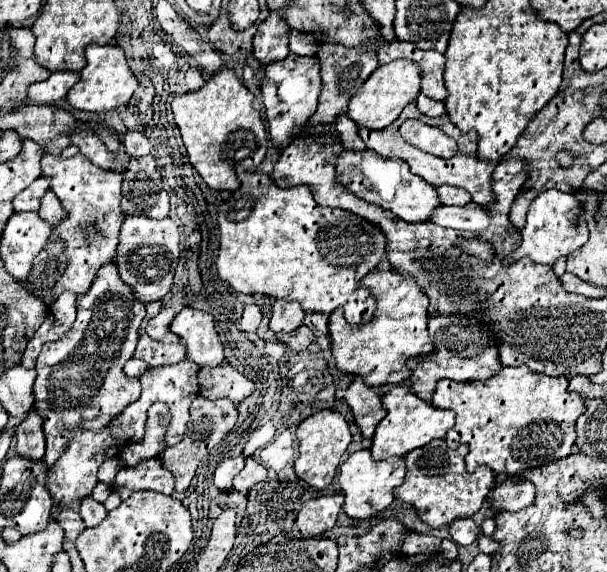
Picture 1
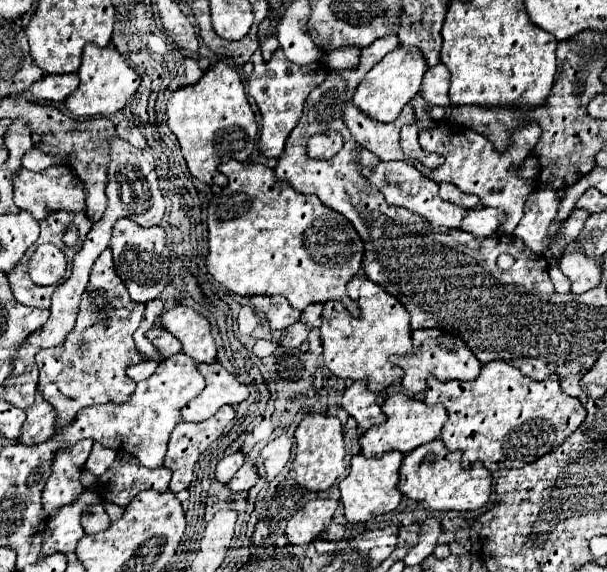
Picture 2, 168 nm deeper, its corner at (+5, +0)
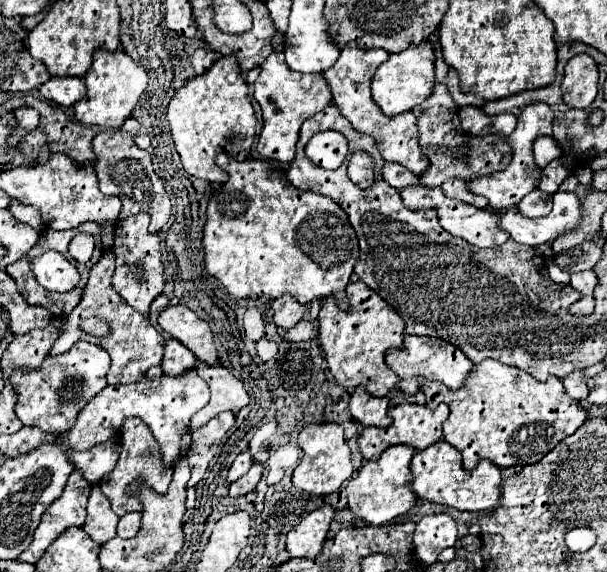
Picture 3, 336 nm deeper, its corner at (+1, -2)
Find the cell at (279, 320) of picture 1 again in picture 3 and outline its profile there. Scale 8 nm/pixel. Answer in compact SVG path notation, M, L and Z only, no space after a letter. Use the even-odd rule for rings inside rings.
M289 293L277 297L271 307L273 307L273 313L275 313L273 319L275 319L277 327L281 327L281 329L289 329L295 323L299 323L303 319L305 311L307 311L307 307L297 303L295 297L289 295Z

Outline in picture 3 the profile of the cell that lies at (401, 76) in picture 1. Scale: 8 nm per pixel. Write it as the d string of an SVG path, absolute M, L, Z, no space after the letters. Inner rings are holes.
M423 41L417 47L411 47L407 51L393 53L375 73L371 89L373 89L373 101L381 107L381 111L389 117L399 115L403 111L411 111L415 105L425 101L435 85L435 51L431 41Z

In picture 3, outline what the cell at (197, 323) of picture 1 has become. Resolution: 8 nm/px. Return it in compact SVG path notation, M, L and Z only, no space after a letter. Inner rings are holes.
M169 305L159 313L157 323L165 333L169 333L173 339L191 349L199 361L207 365L217 363L217 351L213 345L211 329L189 307Z

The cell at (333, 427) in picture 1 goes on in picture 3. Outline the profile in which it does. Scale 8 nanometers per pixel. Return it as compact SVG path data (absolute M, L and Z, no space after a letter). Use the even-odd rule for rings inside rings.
M321 423L321 425L307 425L299 433L299 447L303 449L303 459L293 471L293 485L301 491L313 495L329 495L341 487L343 481L351 479L353 463L351 453L343 437L343 427L337 423Z

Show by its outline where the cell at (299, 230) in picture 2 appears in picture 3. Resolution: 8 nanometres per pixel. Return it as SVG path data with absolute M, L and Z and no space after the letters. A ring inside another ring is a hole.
M219 153L215 163L227 171L229 181L209 199L207 221L203 227L205 271L217 277L225 289L235 297L261 297L277 299L283 293L291 293L301 305L313 299L333 295L341 309L347 309L345 287L351 279L353 267L359 257L359 245L355 231L347 219L347 213L329 197L295 189L283 169L263 159L235 161L229 155Z

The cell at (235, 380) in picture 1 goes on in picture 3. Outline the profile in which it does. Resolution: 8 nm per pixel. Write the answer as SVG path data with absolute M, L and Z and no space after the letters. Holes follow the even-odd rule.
M197 363L195 371L211 387L211 399L209 399L209 403L201 411L197 411L193 415L191 425L189 425L191 429L203 427L207 421L211 421L211 417L215 417L215 415L219 415L223 411L237 413L239 409L243 409L249 403L249 395L245 391L243 383L239 379L235 379L219 363L215 363L215 365Z

